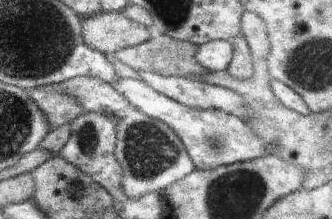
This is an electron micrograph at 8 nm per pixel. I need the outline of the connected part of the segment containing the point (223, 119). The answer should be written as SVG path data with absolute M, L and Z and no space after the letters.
M121 79L119 85L115 83L113 89L117 89L121 95L125 95L131 101L131 105L137 107L137 111L141 111L153 119L159 119L161 123L166 123L167 127L171 127L175 135L179 136L181 143L185 145L187 155L197 169L211 169L217 165L229 165L233 161L263 155L263 143L259 139L255 139L255 135L251 131L241 131L241 129L249 129L249 127L225 111L189 109L169 97L159 95L155 89L149 87L147 83L143 83L141 79Z

